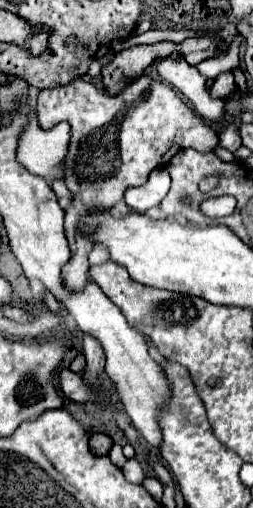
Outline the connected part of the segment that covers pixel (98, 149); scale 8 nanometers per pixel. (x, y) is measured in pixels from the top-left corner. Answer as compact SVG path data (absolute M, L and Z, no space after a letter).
M138 76L136 80L128 82L124 90L110 96L106 90L96 88L92 82L84 82L82 78L76 78L66 88L52 88L42 90L38 94L38 124L44 130L54 128L58 122L70 124L70 146L68 154L62 162L64 170L64 182L68 190L72 192L72 204L66 208L66 236L70 244L70 260L66 266L62 266L62 282L68 290L78 292L82 286L86 286L88 280L88 254L92 250L92 240L84 240L78 232L78 218L86 214L86 210L92 208L112 208L118 200L122 200L126 188L130 186L142 186L148 180L148 174L158 168L166 166L174 154L178 154L184 148L194 148L198 152L208 152L214 146L218 146L218 134L214 128L206 122L172 90L172 86L166 86L162 80L156 80L152 76Z

